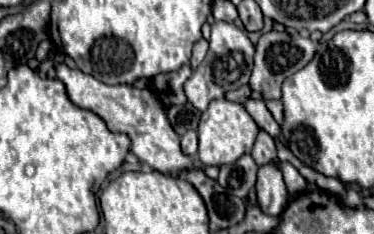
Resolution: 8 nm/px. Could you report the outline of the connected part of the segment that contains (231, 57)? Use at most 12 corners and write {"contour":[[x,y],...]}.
{"contour":[[229,22],[211,26],[209,52],[185,82],[189,102],[249,84],[255,46]]}

